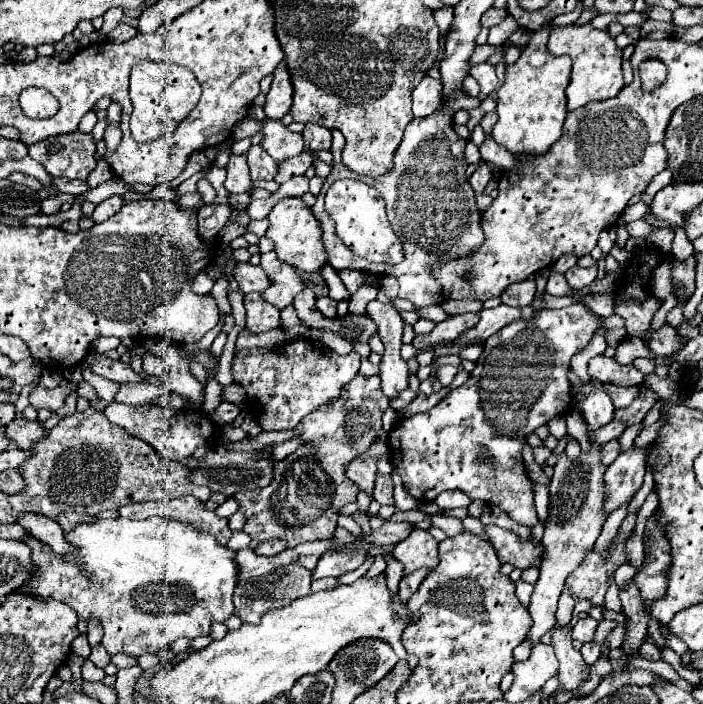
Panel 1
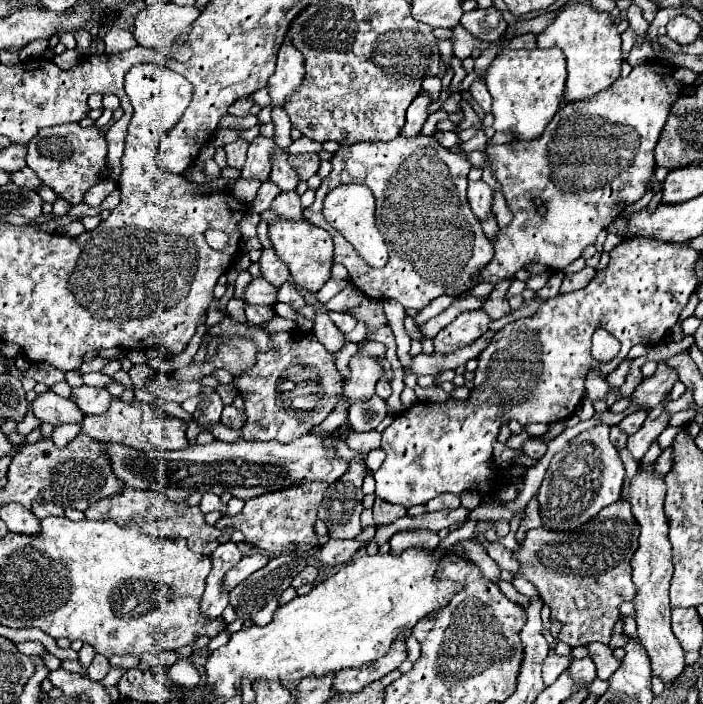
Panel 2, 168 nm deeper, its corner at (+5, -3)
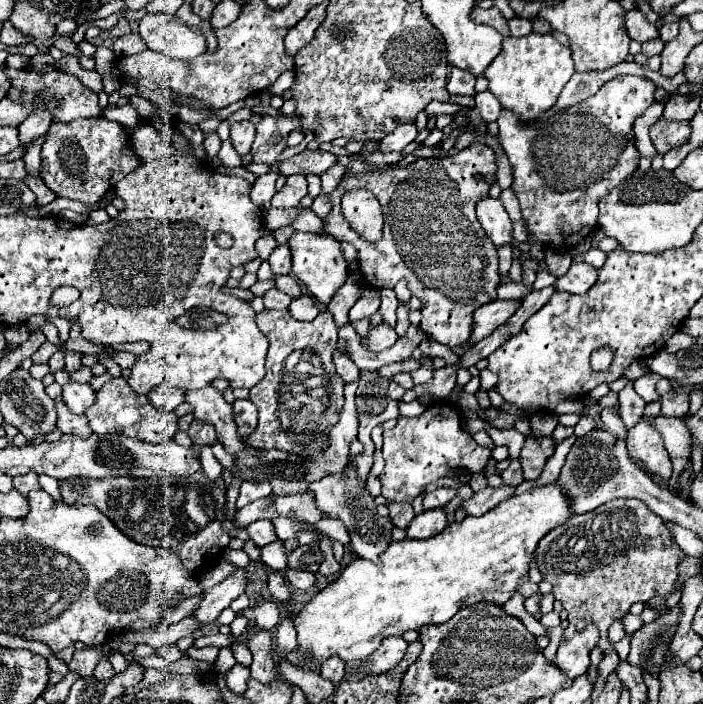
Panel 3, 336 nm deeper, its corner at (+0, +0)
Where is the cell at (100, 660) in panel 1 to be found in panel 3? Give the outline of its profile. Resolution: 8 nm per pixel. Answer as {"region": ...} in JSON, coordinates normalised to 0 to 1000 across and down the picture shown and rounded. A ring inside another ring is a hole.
{"region":[[[142,939],[142,942],[137,945],[137,950],[134,950],[134,962],[142,964],[142,967],[156,964],[162,956],[165,956],[165,953],[162,953],[162,947],[156,945],[156,939]]]}

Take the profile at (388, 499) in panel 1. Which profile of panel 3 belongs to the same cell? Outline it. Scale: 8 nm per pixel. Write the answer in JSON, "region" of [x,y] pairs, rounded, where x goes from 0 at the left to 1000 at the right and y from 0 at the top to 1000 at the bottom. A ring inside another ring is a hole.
{"region":[[[552,714],[552,726],[555,726],[555,737],[563,749],[578,751],[580,743],[589,737],[589,723],[586,717],[575,717],[575,714]]]}

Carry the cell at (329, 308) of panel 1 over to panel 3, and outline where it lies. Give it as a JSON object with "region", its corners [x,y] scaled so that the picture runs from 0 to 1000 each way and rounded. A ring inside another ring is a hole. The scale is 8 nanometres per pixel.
{"region":[[[478,496],[478,501],[472,504],[472,510],[475,510],[478,527],[481,527],[481,533],[489,538],[489,544],[495,544],[495,541],[504,541],[504,538],[512,533],[509,521],[504,518],[504,513],[498,510],[498,504],[495,504],[492,499],[486,499],[486,496]]]}

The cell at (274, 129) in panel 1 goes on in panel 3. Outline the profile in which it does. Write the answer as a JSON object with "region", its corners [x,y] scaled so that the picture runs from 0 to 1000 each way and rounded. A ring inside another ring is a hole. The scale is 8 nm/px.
{"region":[[[410,249],[407,263],[387,280],[387,294],[398,294],[398,297],[421,294],[432,277],[438,277],[435,251],[432,249]]]}

